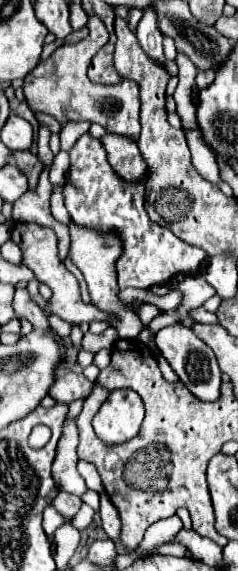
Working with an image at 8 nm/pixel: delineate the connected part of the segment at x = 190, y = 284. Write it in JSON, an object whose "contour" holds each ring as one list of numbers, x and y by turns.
{"contour":[[182,275,176,279,176,289,182,293,182,301,176,309,166,311,164,315,152,319,150,329,158,331,166,325,176,325,178,319,190,317,190,311,198,309,204,301,208,301,216,291,210,287,210,283,206,283,202,279,202,275]]}

